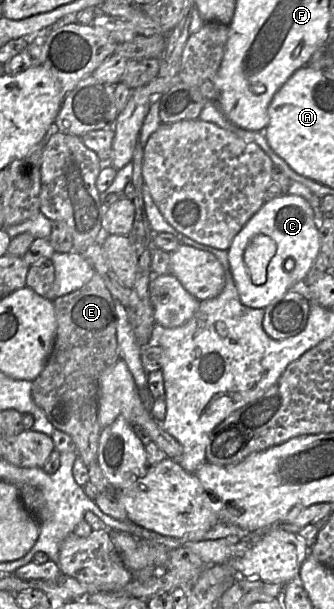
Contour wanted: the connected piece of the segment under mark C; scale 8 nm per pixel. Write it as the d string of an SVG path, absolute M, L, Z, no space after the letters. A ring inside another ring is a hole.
M287 193L266 201L236 234L227 250L231 275L241 303L253 309L265 309L289 291L299 291L299 286L305 283L318 251L318 228L313 210L305 198ZM258 235L266 235L276 245L276 252L267 267L267 279L262 285L251 282L244 262L248 244Z

